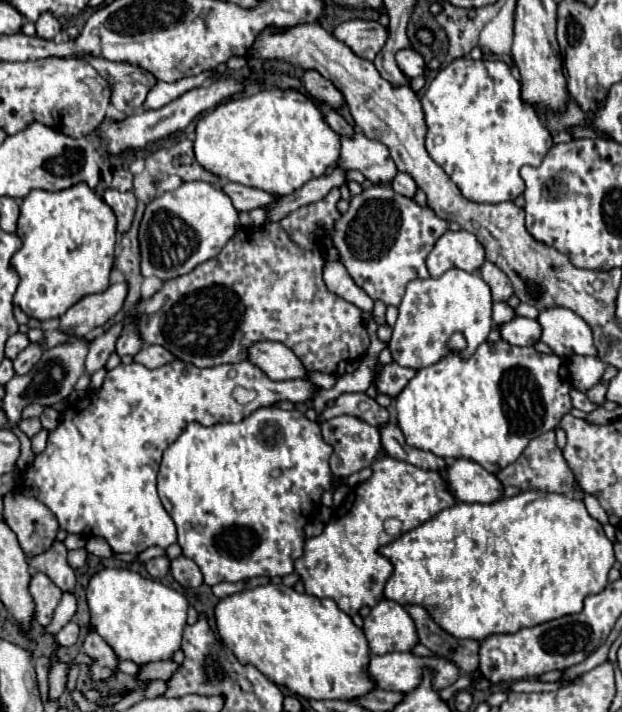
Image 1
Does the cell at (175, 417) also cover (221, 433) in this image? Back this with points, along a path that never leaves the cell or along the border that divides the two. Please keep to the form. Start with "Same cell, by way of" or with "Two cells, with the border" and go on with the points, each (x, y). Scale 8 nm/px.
Two cells, with the border (171, 445), (184, 432), (186, 426), (192, 422), (199, 422), (202, 426), (213, 426), (219, 423), (238, 423), (244, 420), (244, 418)

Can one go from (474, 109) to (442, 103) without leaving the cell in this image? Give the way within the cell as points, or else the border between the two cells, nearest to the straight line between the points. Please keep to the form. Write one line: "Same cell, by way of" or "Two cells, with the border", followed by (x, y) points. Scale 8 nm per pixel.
Same cell, by way of (460, 110)

